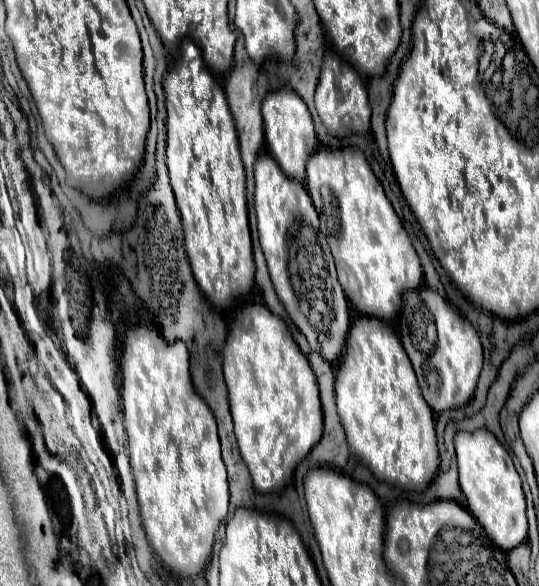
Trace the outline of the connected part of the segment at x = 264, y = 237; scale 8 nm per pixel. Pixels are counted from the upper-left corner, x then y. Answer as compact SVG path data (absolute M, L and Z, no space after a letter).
M261 153L257 157L257 163L255 163L255 211L257 211L259 241L261 241L261 247L263 247L263 253L267 259L267 267L269 267L269 275L271 275L271 281L273 281L273 287L277 291L279 301L283 303L283 307L289 313L295 327L307 337L311 349L315 353L319 353L325 361L331 361L331 363L337 361L343 353L345 339L349 333L347 297L337 281L335 263L333 263L329 245L319 235L319 217L317 217L317 211L311 203L307 189L299 181L287 177L279 169L277 161L267 153Z

